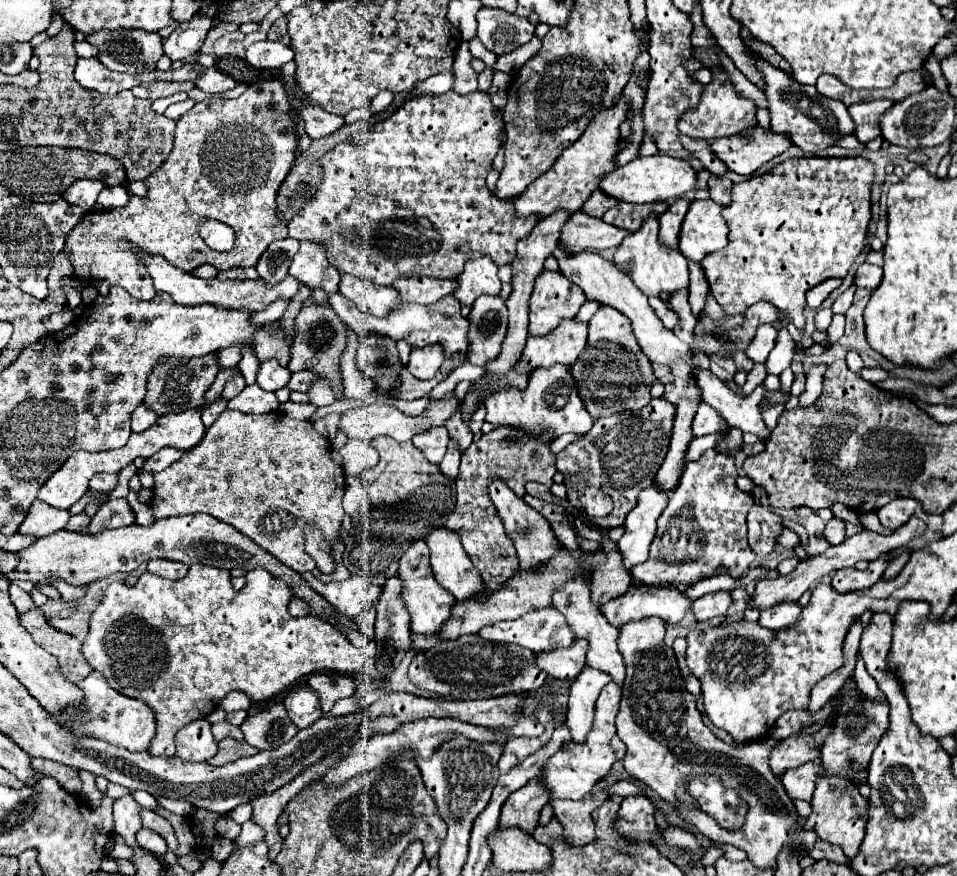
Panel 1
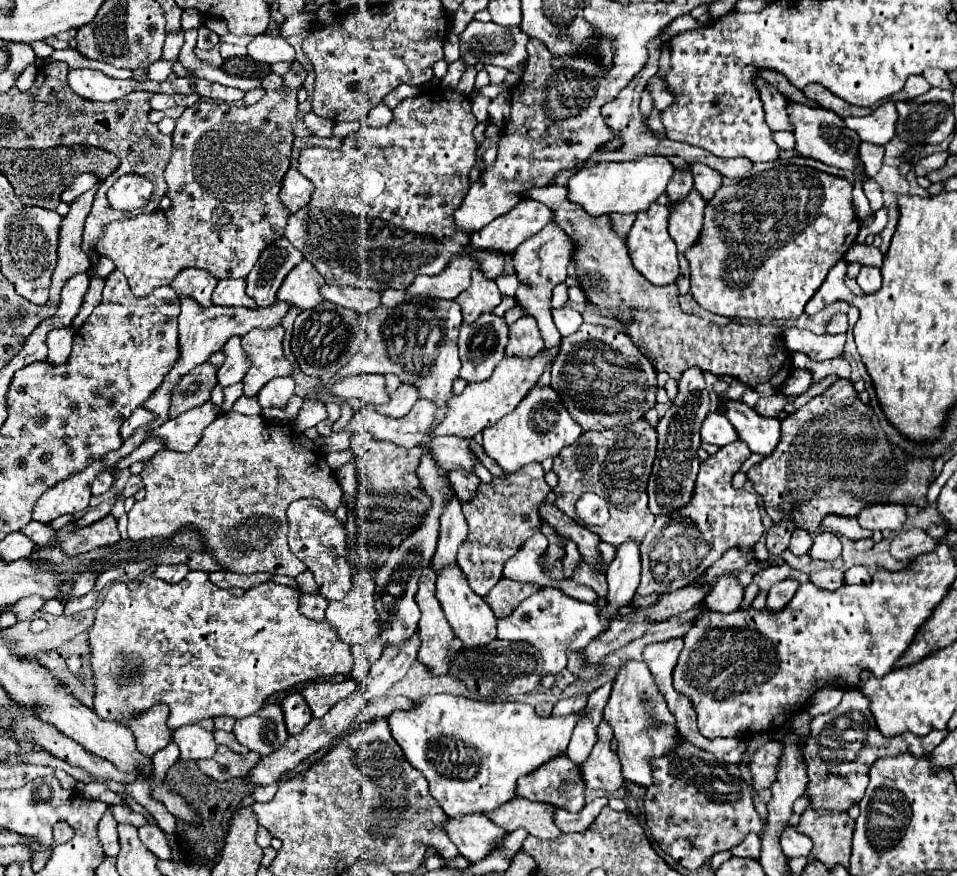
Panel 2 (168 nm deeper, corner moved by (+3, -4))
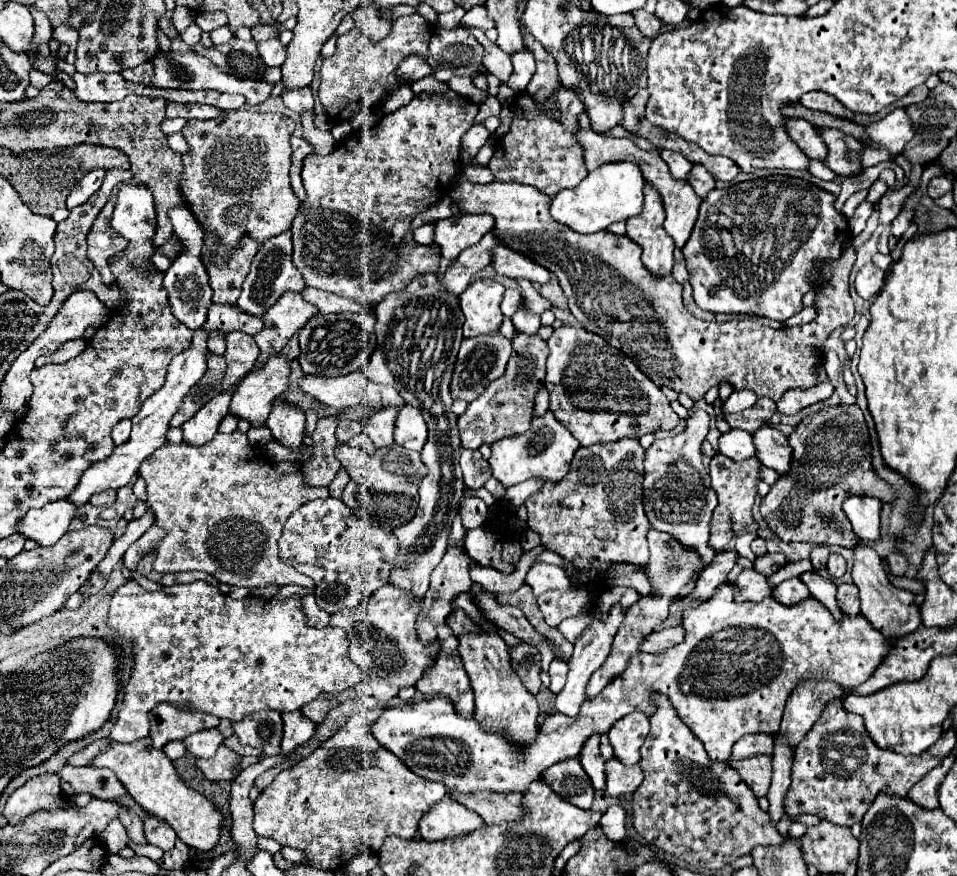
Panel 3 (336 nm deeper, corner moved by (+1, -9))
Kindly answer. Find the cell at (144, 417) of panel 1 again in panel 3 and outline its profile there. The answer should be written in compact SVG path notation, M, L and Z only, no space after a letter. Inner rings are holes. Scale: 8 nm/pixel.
M122 419L120 423L116 423L116 427L112 429L112 439L116 445L126 443L130 437L130 419Z

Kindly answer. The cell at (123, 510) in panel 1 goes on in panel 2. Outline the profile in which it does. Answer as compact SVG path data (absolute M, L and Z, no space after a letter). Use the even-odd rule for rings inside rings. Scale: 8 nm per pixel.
M108 514L106 518L102 518L90 526L76 528L74 522L62 526L62 530L54 538L54 546L60 548L70 558L74 558L74 556L90 552L94 548L114 544L118 540L120 540L120 532L116 528L116 520L114 520L114 516Z

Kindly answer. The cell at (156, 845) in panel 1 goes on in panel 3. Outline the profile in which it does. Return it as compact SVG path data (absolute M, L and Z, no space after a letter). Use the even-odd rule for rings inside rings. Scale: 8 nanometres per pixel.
M150 817L144 821L144 831L146 831L146 839L150 845L156 845L160 847L162 851L170 851L174 847L174 841L176 841L176 833L170 825L166 825L164 821L156 819L156 817Z

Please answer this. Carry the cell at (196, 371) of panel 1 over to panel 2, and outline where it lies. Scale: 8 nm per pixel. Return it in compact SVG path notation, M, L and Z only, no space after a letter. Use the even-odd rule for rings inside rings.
M206 362L204 366L194 368L190 374L186 374L180 380L180 384L178 384L178 388L174 390L174 396L172 396L170 418L210 400L210 394L216 386L216 370L218 368L214 364Z

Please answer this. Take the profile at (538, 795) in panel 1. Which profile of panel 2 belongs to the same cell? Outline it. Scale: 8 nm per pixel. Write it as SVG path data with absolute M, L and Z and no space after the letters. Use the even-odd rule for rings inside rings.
M562 754L526 778L520 778L516 796L548 804L562 804L564 808L576 812L586 804L584 790L586 786L580 774L580 766Z

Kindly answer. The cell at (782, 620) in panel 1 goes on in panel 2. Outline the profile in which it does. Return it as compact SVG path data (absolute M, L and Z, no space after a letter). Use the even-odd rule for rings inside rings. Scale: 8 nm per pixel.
M790 578L774 584L774 586L770 588L770 592L768 592L766 608L768 608L768 610L776 610L776 612L782 610L782 608L792 600L792 596L794 596L796 590L798 590L798 586L800 586L800 584L798 584L796 580L790 580Z

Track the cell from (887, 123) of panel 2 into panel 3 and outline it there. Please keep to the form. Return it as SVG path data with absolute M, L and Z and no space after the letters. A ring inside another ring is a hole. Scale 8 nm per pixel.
M894 109L884 119L874 121L864 129L868 135L868 139L864 141L864 155L862 155L864 168L894 161L894 157L898 157L904 151L906 143L914 137L910 119L904 109Z

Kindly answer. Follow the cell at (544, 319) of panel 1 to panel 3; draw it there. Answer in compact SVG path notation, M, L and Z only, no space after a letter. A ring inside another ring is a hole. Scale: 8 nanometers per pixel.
M514 333L512 339L512 355L506 365L506 373L494 381L486 391L468 405L468 409L458 417L458 429L462 435L462 445L470 449L478 449L482 443L492 445L498 439L516 435L530 427L532 411L534 411L534 395L544 383L546 377L546 359L548 359L548 345L540 335L526 335Z

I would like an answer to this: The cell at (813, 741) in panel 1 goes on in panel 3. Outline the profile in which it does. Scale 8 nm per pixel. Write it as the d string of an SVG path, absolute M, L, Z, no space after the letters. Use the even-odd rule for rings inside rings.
M754 755L750 759L732 763L732 767L756 797L764 797L768 793L772 781L772 755Z

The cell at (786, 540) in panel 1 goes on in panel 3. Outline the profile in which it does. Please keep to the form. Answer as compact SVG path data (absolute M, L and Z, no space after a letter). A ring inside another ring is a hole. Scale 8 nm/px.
M814 547L812 553L810 553L812 567L814 567L816 571L824 569L824 567L826 567L826 559L828 559L828 555L830 555L830 549L828 549L828 547Z

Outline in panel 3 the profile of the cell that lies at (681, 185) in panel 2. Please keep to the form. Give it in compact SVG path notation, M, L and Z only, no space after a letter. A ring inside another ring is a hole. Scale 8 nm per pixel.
M668 149L660 151L660 155L662 155L662 159L668 163L670 175L672 175L674 179L678 179L678 181L686 181L686 179L688 179L690 169L692 169L692 163L690 163L688 159L684 159L680 153L674 153L674 151L668 151Z

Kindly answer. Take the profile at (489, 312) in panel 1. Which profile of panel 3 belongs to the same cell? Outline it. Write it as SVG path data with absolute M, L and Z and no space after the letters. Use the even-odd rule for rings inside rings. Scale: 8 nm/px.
M498 331L496 333L484 333L478 337L472 337L472 339L462 339L460 353L458 353L456 367L454 367L454 375L452 375L452 385L450 385L454 399L464 399L468 403L478 399L478 395L482 395L482 391L494 379L504 375L510 353L512 353L510 339L502 337Z

